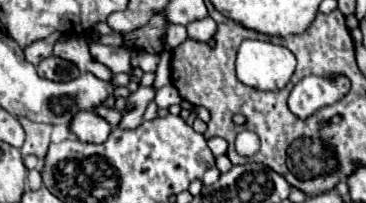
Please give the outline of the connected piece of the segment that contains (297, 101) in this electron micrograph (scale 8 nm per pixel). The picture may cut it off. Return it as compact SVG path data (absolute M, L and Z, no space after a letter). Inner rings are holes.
M342 73L330 77L310 75L298 81L288 97L288 109L298 119L312 117L318 109L334 105L350 91L350 79Z

